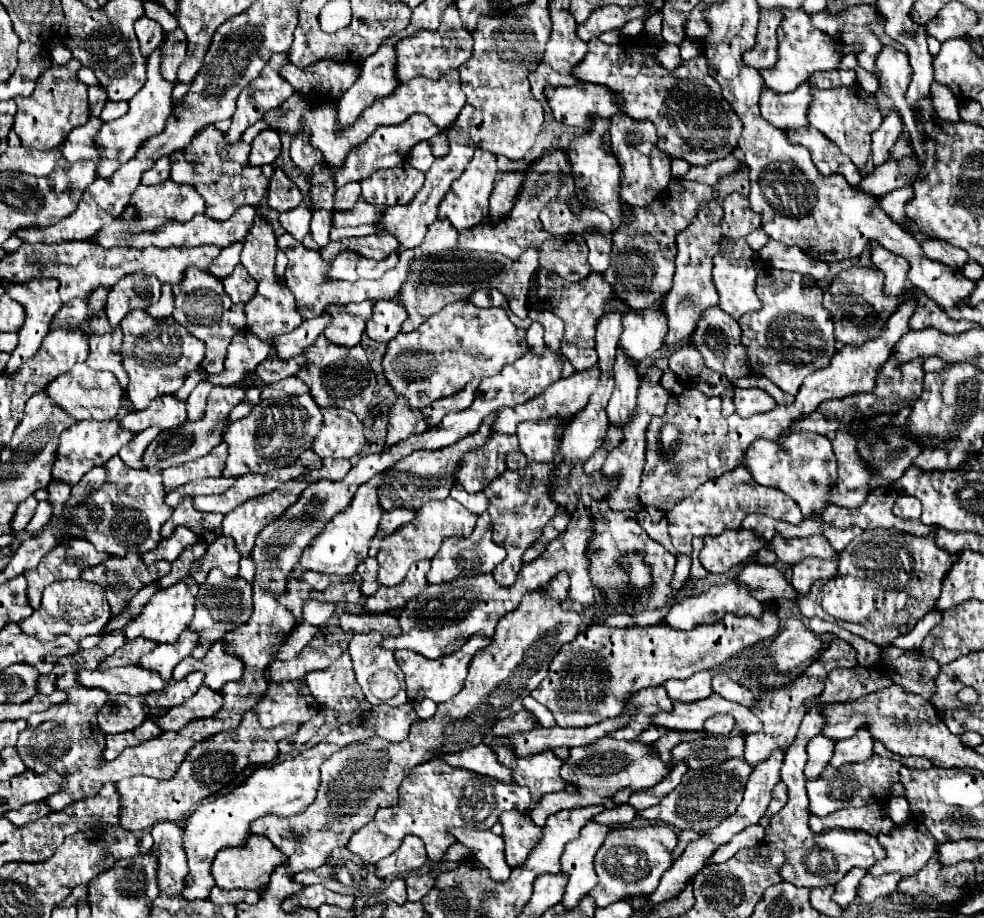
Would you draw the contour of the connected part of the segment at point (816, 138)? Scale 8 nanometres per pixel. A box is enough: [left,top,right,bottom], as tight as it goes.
[789,127,863,185]

